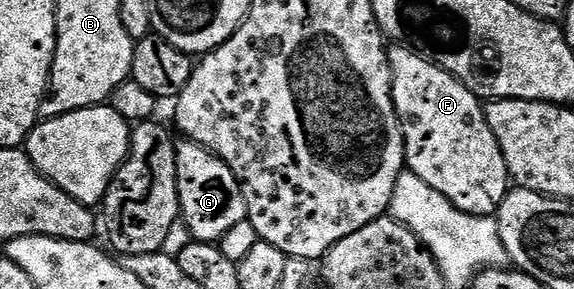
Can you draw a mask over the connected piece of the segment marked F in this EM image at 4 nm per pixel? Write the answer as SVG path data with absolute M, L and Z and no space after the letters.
M392 46L389 58L395 112L403 126L406 170L421 177L425 185L433 185L433 189L437 189L437 193L441 193L441 197L448 199L459 211L470 215L494 216L499 206L508 198L509 176L501 145L497 137L493 137L493 129L489 129L489 121L483 112L484 104L460 79L454 79L444 67L430 59L424 59L408 46Z

